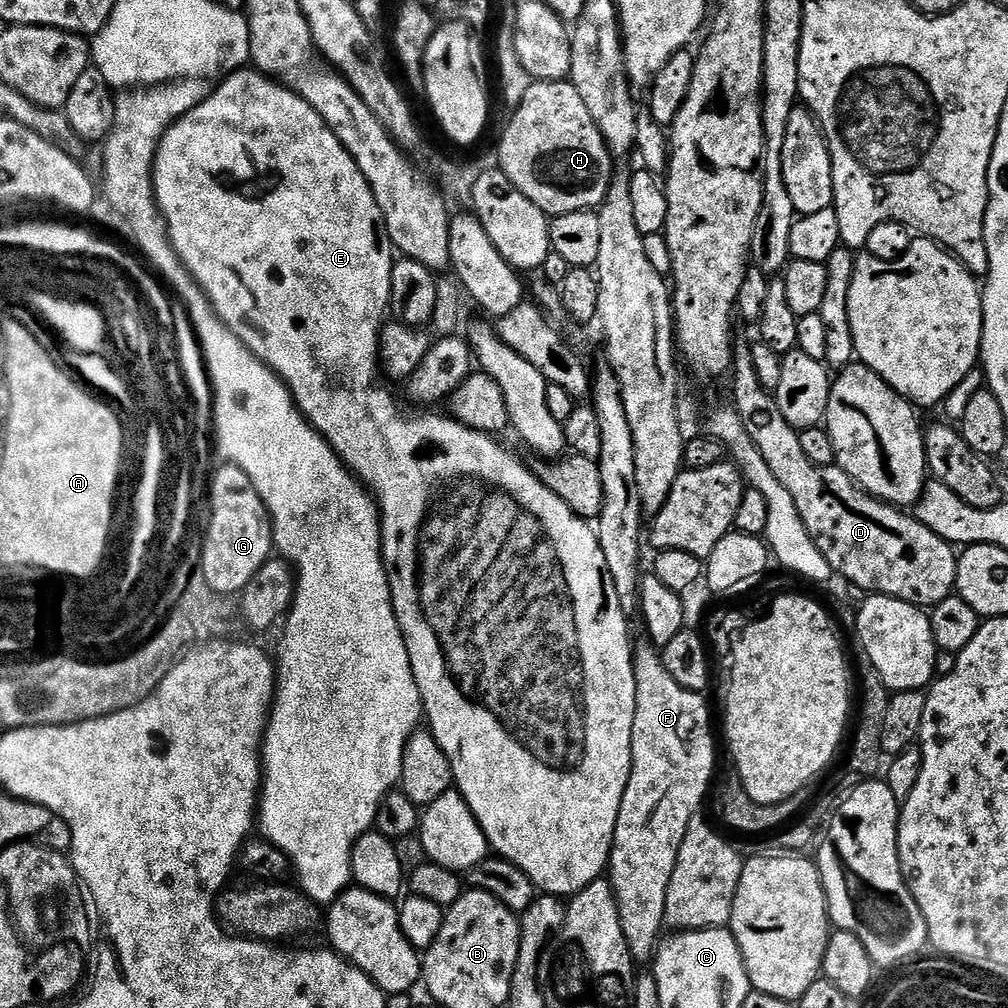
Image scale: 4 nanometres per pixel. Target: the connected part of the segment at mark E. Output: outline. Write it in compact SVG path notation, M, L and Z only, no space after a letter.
M241 70L234 72L231 76L219 81L215 85L214 91L197 108L190 110L185 116L181 116L180 119L172 121L172 125L165 130L163 138L161 138L159 144L156 146L156 158L152 161L152 189L156 192L156 205L160 208L160 214L164 218L164 223L168 225L168 238L172 243L172 249L180 256L180 260L184 263L184 268L192 275L197 286L204 291L209 303L212 304L212 311L215 312L218 319L263 364L267 364L279 376L280 381L287 386L288 392L292 396L293 404L300 409L304 419L327 440L328 445L340 457L344 467L352 473L353 477L365 489L370 490L371 495L374 497L380 513L380 543L384 554L384 567L388 570L388 584L392 588L392 605L396 608L397 617L403 618L405 621L407 621L406 619L421 620L422 623L429 624L432 627L433 634L436 635L437 642L440 643L441 650L444 651L444 669L441 672L423 672L423 670L420 670L416 674L420 700L424 703L426 724L429 724L427 727L430 729L432 737L443 750L448 759L449 766L452 768L455 791L459 792L464 797L464 801L470 806L474 818L480 823L480 829L484 832L484 837L488 839L491 851L497 857L510 861L511 864L518 866L524 871L532 879L533 884L536 885L541 893L549 896L571 898L586 886L593 884L595 880L601 879L609 867L612 859L612 843L616 837L616 827L618 826L618 814L622 806L622 794L626 794L626 786L630 782L630 774L632 773L632 735L634 734L634 714L636 713L636 679L634 678L634 662L632 661L634 639L632 640L631 634L628 633L630 620L629 617L624 615L622 606L618 602L618 590L614 590L614 578L610 578L610 570L606 566L606 554L602 554L602 546L600 545L600 537L597 529L589 521L583 520L581 516L575 516L570 510L570 506L566 506L566 502L562 502L562 498L558 494L551 492L536 477L536 473L531 467L528 469L518 457L507 452L496 441L499 439L493 438L487 432L479 432L473 428L466 427L465 424L459 424L457 420L452 419L451 415L448 414L435 416L432 413L435 411L432 410L421 411L424 412L421 416L416 412L403 412L400 409L399 402L382 385L376 384L376 375L379 377L382 372L378 359L380 334L382 331L380 325L380 307L383 304L385 307L386 298L391 297L392 294L392 266L394 263L392 242L382 235L385 231L384 211L378 206L376 196L372 192L372 187L366 182L362 170L358 170L358 162L354 162L354 158L344 149L342 142L338 142L338 138L329 130L326 121L298 93L292 92L284 87L283 84L273 80L271 76L264 75L259 70L248 71Z

